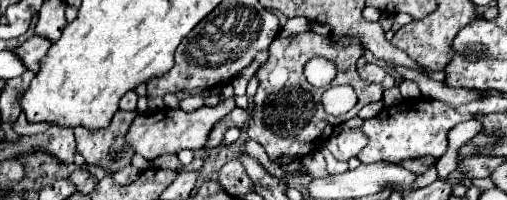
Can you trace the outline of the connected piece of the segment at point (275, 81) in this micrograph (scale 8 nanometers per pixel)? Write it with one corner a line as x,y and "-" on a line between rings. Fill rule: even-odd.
304,31
296,37
274,39
270,45
270,59
256,73
260,77
260,85
254,95
254,111
252,111
252,119
250,119
250,127
248,127
248,137
258,141
266,149
268,157
274,163
284,155
296,159
296,157
308,155
310,147
322,147
336,125
340,125
348,117
356,117
364,105
382,99
382,93
384,93
382,87
378,87
374,83
366,83
358,77
356,59
360,55
364,55
364,49
356,49
354,45
332,47
326,37
322,37
314,31
-
316,55
330,57
338,65
336,79
330,83
330,86
352,85
352,89
356,91
358,103
350,115
326,119
320,95
316,95
318,89
310,87
310,83
304,79
304,73
302,73
304,63

